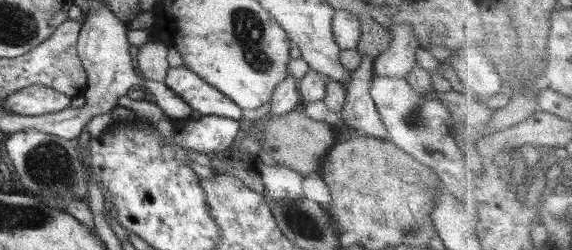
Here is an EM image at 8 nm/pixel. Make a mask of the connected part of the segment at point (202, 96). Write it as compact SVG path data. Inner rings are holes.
M170 67L163 82L176 95L184 99L192 111L203 115L216 115L232 120L240 120L242 109L225 97L218 89L203 81L186 67Z

